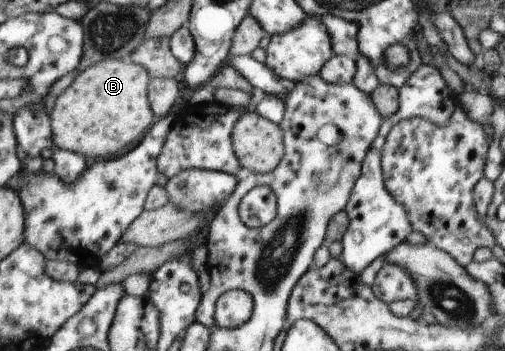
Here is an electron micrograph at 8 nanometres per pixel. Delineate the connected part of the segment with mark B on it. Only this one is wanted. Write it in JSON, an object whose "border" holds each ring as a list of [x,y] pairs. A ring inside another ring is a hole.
{"border":[[[106,59],[84,69],[54,103],[54,144],[91,159],[114,159],[125,154],[154,125],[155,114],[147,99],[147,89],[147,67],[129,59]]]}

